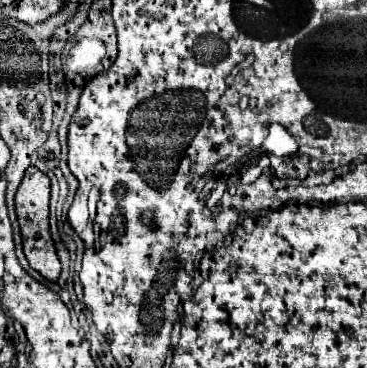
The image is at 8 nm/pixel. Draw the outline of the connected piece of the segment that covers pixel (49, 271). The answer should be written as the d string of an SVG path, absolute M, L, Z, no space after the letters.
M28 167L26 175L16 191L16 217L20 223L20 231L22 231L22 245L24 245L24 255L30 263L30 267L34 271L38 271L44 279L48 281L56 281L60 275L60 261L56 257L56 249L54 249L54 241L50 237L50 229L48 229L48 199L50 199L50 179L46 173L42 173L36 167Z

